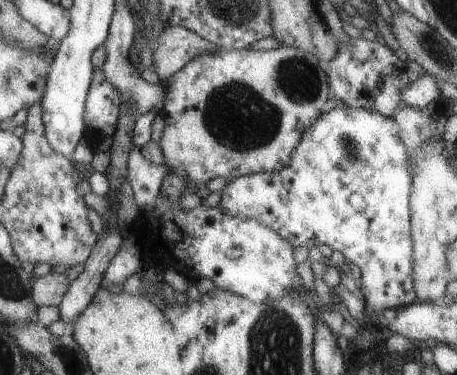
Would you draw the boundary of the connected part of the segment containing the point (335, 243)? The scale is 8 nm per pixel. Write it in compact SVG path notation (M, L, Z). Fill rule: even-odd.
M343 105L336 107L329 112L324 112L301 136L301 142L296 146L293 156L288 164L281 170L256 172L247 176L228 181L224 189L220 192L220 206L228 217L244 218L257 221L264 224L267 228L273 229L282 236L293 248L298 247L314 247L317 243L324 243L332 250L338 250L350 262L358 265L362 271L360 291L364 295L365 302L361 306L362 316L367 318L368 323L377 331L381 339L389 336L389 329L384 319L388 307L402 308L418 301L417 291L415 288L415 243L412 233L411 222L411 189L413 179L411 171L407 166L407 145L399 136L400 127L393 117L386 117L380 112L369 110L366 108L353 108L352 106Z

